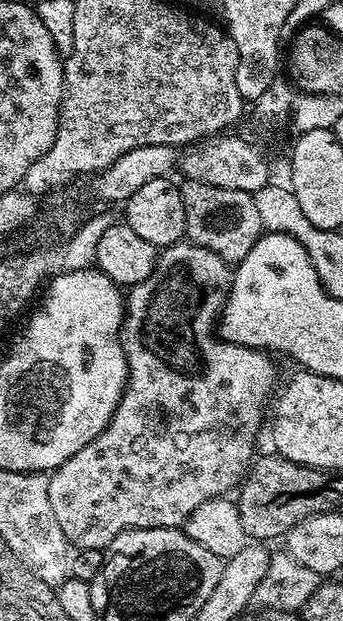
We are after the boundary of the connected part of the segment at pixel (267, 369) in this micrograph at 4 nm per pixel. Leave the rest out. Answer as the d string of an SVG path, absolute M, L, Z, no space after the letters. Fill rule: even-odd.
M189 242L170 244L158 253L158 262L154 265L154 273L144 282L133 285L124 296L124 315L122 317L122 330L120 343L122 353L126 355L126 388L122 392L120 402L108 422L108 426L84 450L72 454L68 462L49 473L50 485L48 498L52 498L52 514L56 514L56 522L60 522L60 530L64 530L66 539L75 549L83 548L109 548L112 538L129 528L176 528L185 525L188 514L200 502L208 502L215 498L222 498L226 492L237 489L250 465L255 459L254 435L262 424L262 411L266 408L266 399L270 396L270 387L274 384L274 364L265 351L257 348L246 348L243 344L233 344L230 340L216 334L216 321L222 311L222 305L232 283L232 268L226 261L212 254L207 248Z

